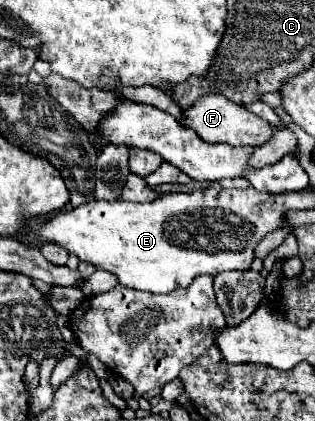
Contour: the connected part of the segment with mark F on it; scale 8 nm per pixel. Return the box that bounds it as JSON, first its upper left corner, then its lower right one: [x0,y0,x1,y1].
[179,95,273,147]

